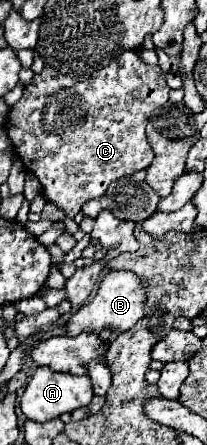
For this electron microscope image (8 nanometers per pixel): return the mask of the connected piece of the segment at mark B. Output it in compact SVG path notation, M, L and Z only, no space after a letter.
M112 270L108 272L98 288L98 294L92 298L90 304L84 304L78 312L74 312L66 324L68 336L78 336L82 332L102 332L104 328L110 328L112 332L126 332L130 330L142 316L144 316L144 304L146 304L146 282L140 280L136 274L126 270Z

